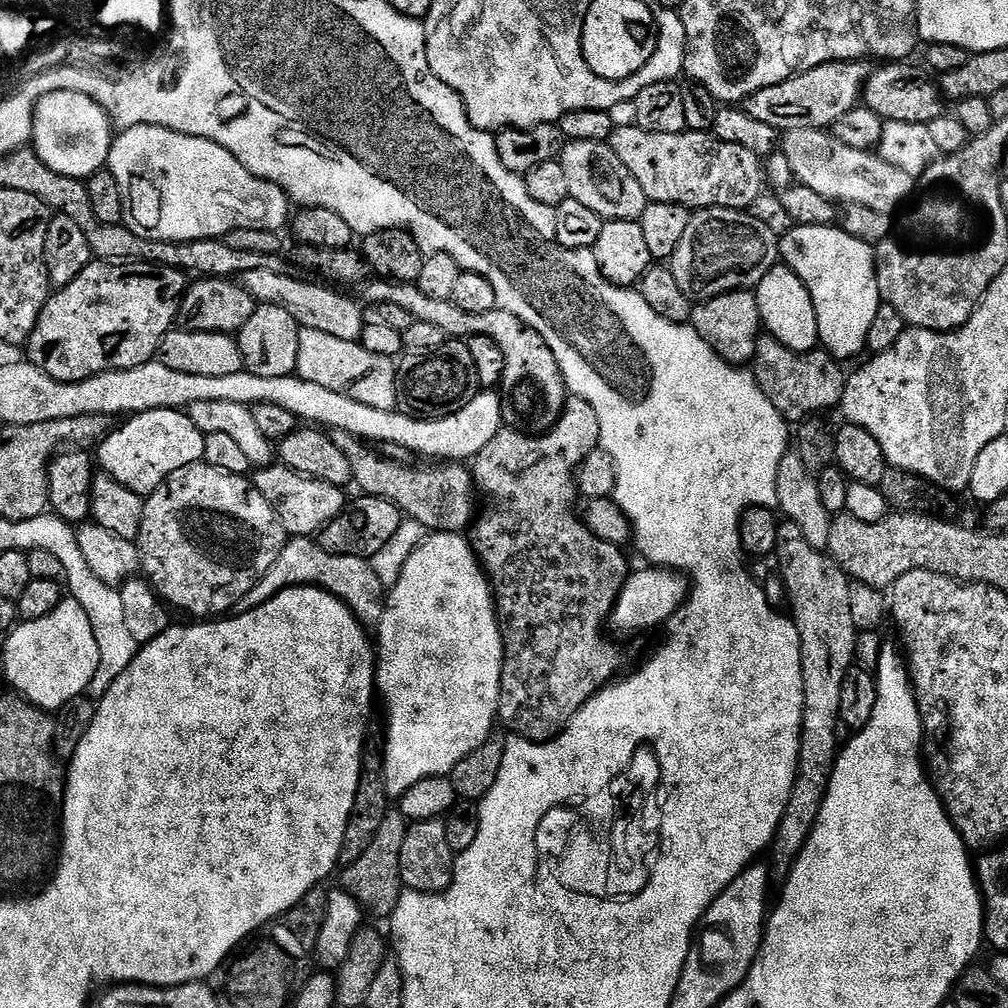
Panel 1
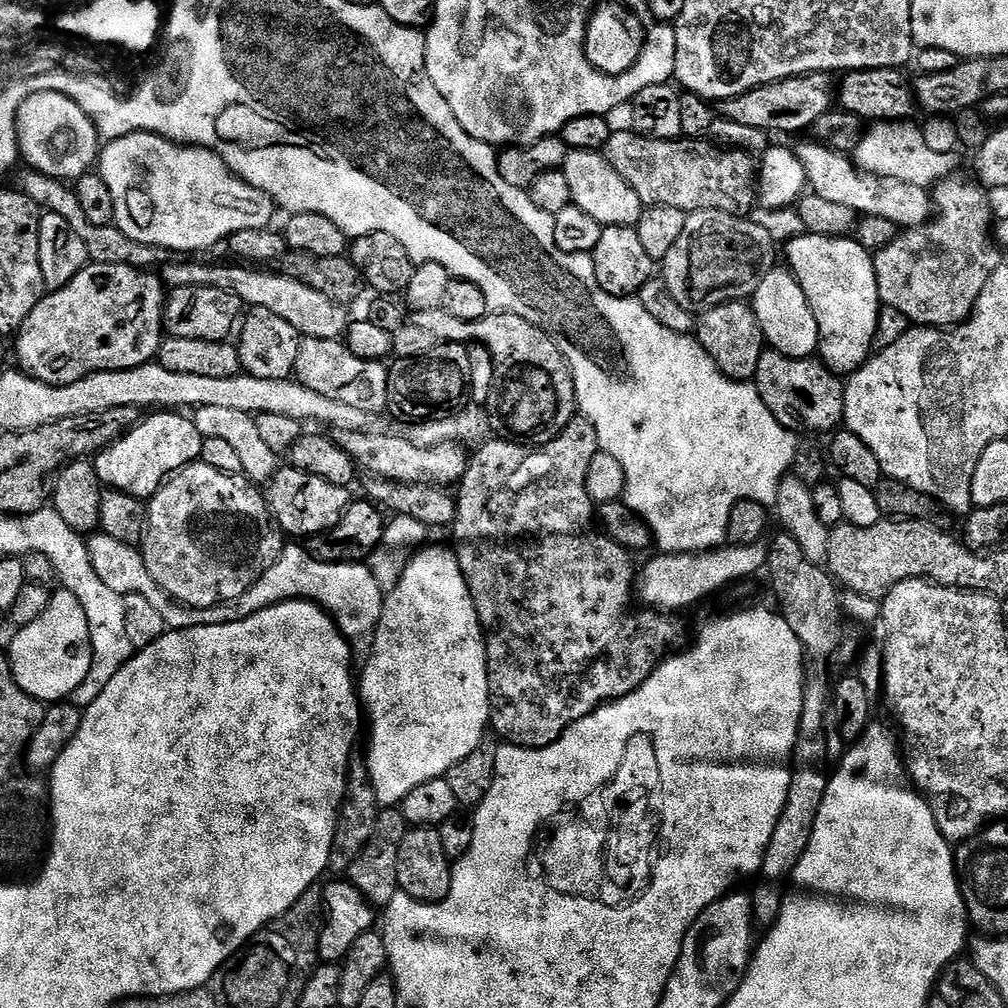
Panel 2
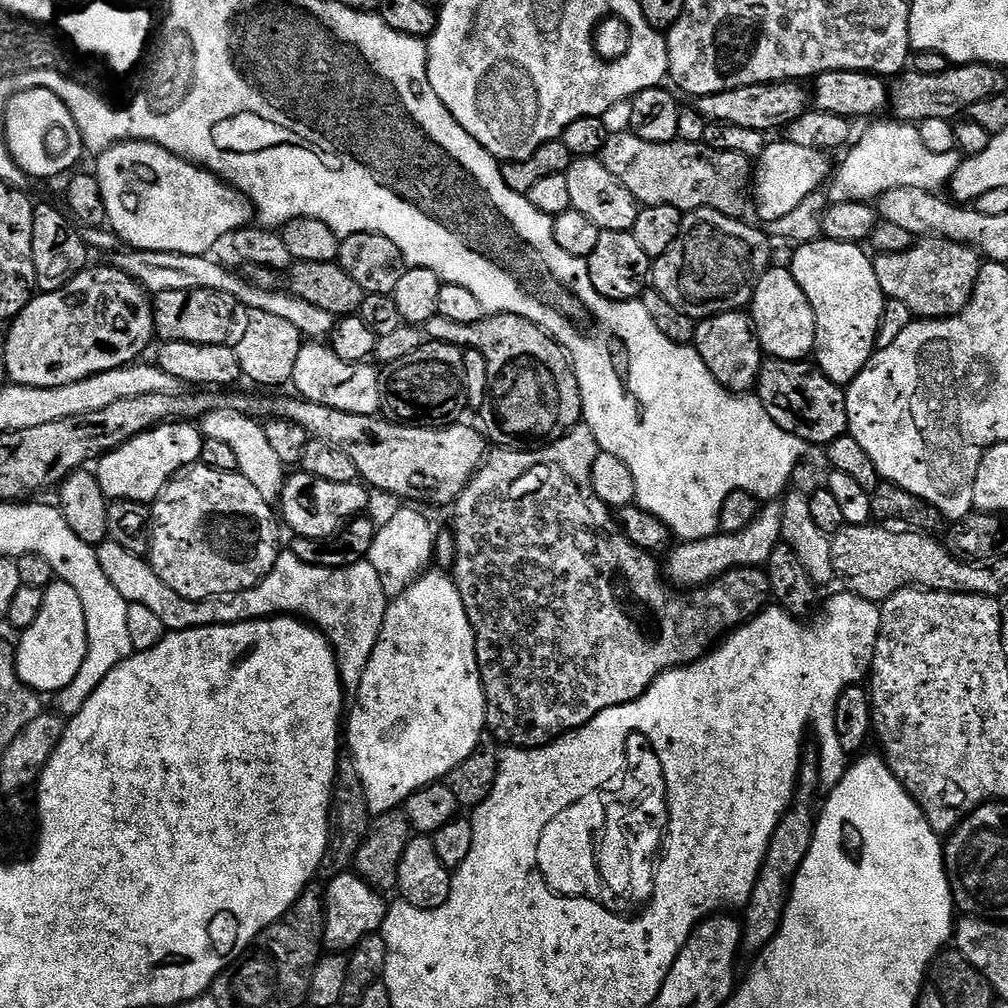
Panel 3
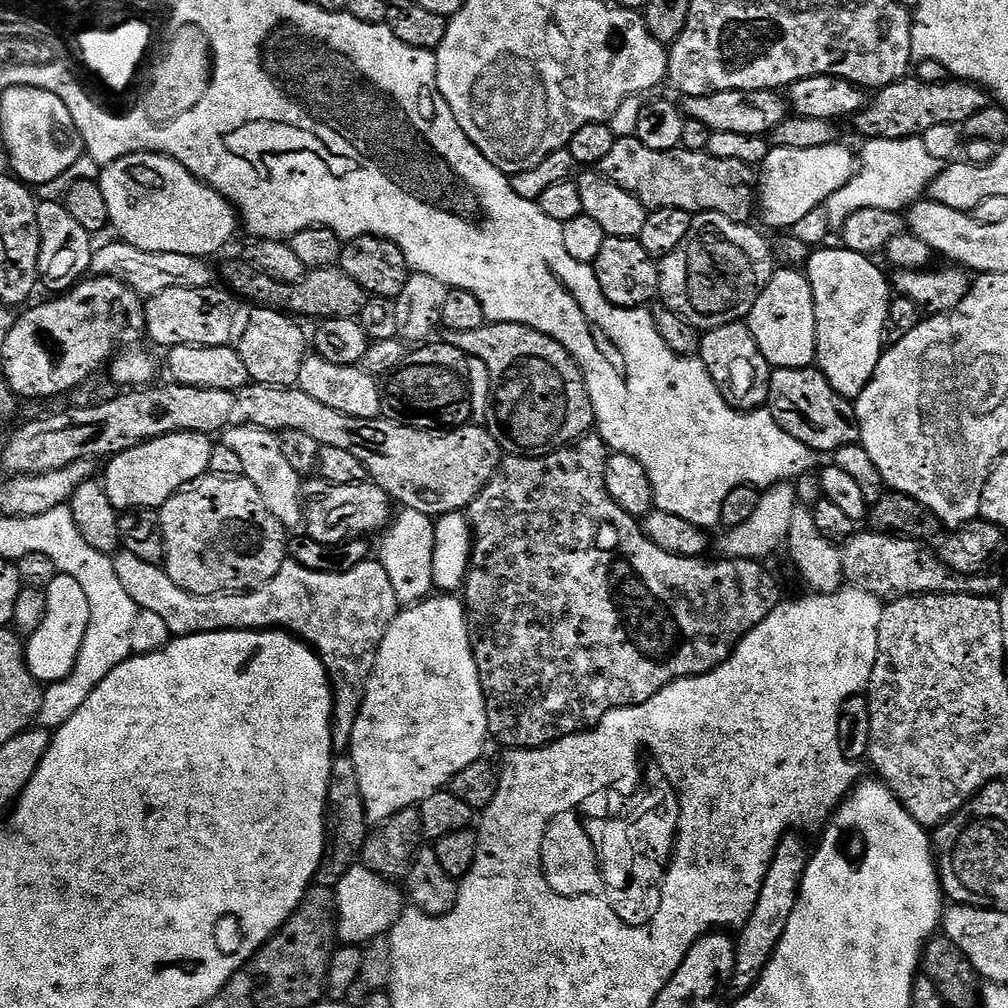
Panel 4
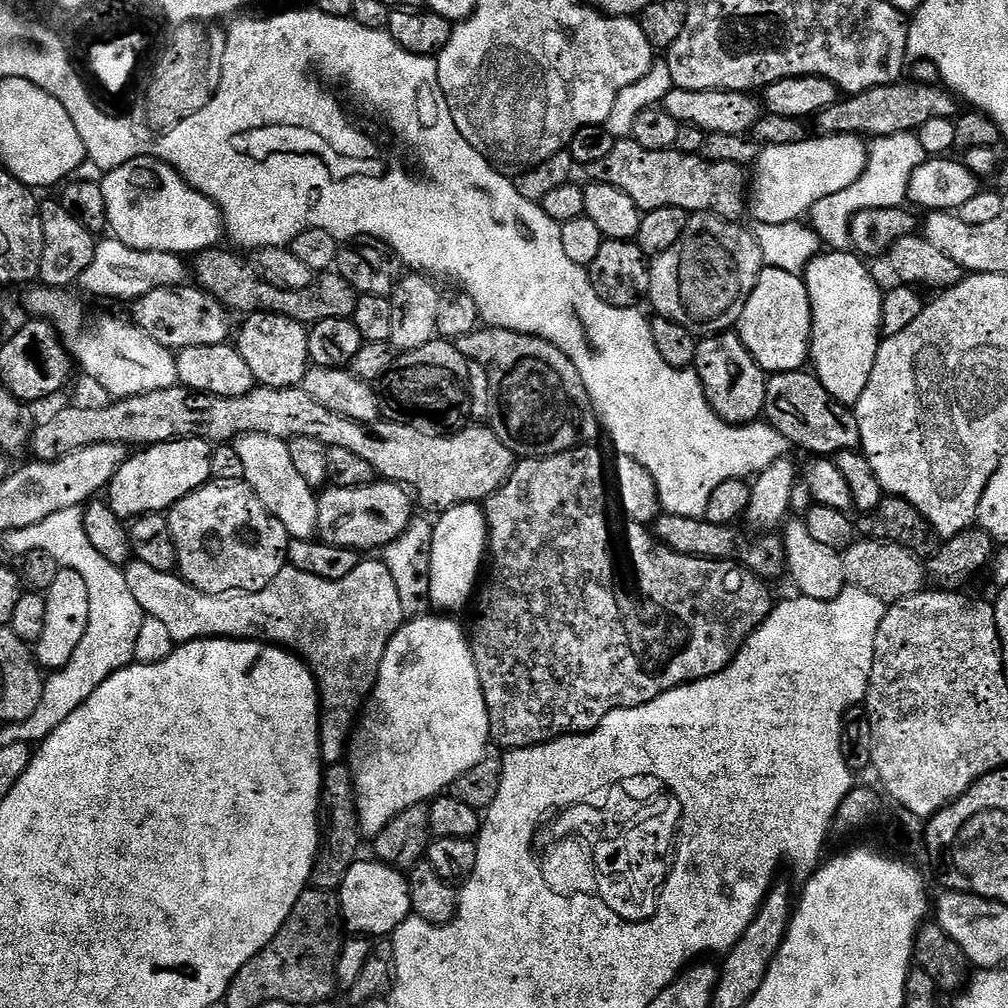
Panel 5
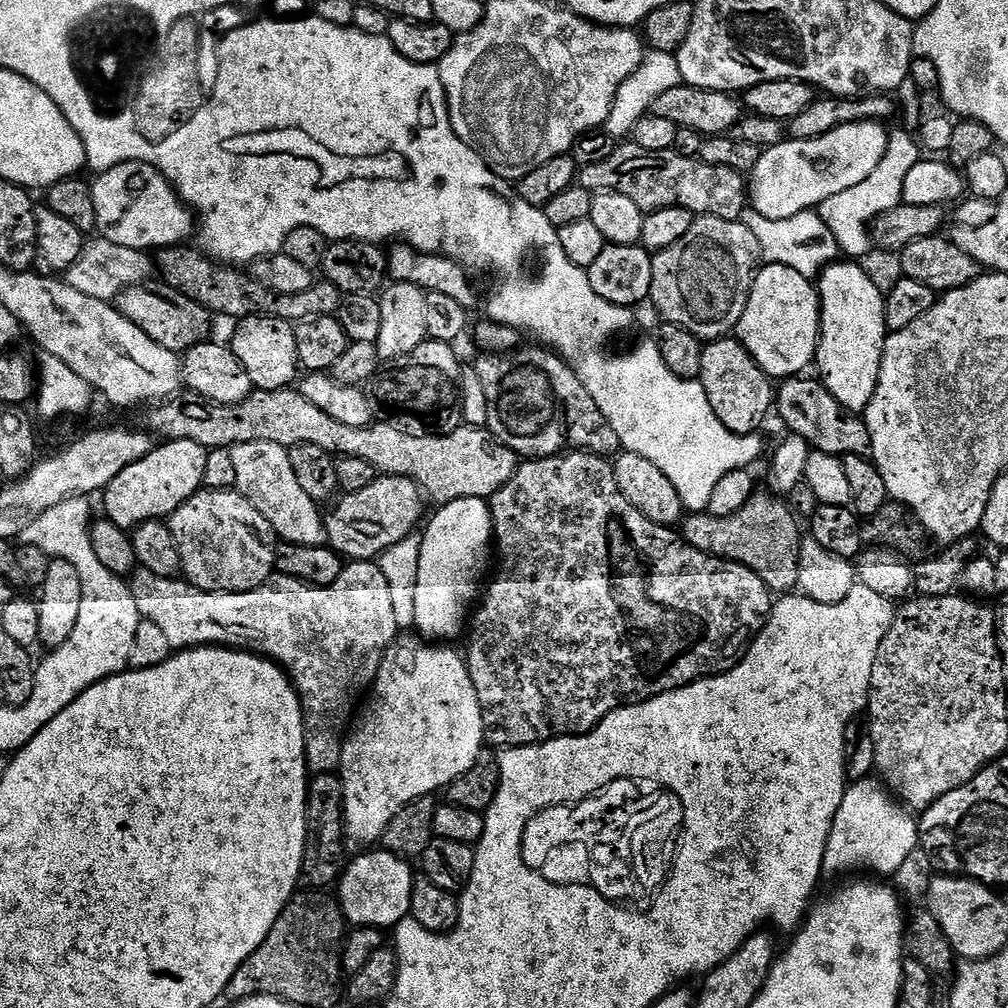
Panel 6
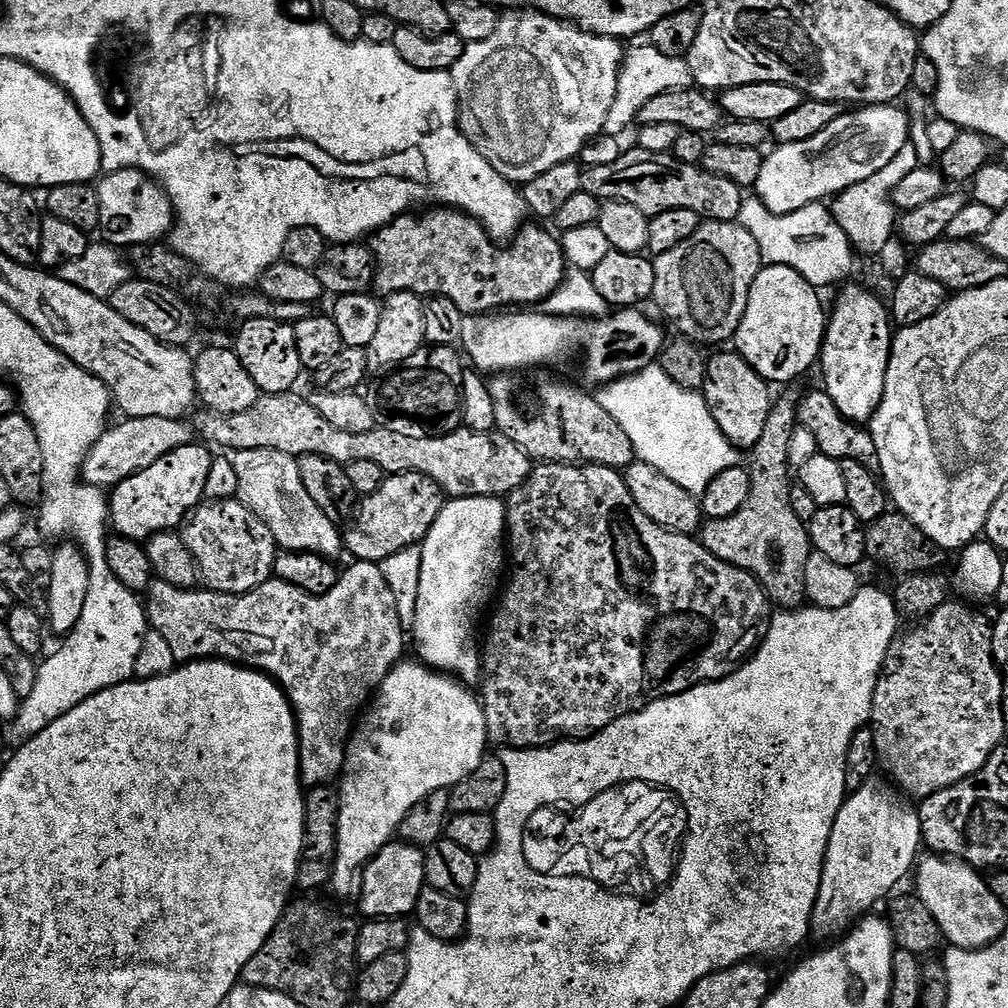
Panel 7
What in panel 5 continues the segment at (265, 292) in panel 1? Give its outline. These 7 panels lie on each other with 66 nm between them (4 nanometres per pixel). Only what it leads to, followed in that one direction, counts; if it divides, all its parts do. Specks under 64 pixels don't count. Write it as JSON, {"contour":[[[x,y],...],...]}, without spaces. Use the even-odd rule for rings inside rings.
{"contour":[[[115,238],[101,239],[94,250],[90,266],[82,270],[78,284],[92,296],[106,296],[114,300],[131,302],[150,290],[159,288],[183,288],[190,280],[190,264],[183,255],[162,250],[134,250],[126,242]]]}

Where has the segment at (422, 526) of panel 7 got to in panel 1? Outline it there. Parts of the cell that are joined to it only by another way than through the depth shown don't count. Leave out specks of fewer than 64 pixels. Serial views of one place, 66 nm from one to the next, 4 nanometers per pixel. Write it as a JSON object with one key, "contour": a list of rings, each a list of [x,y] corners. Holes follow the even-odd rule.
{"contour":[[[279,462],[259,469],[255,475],[254,483],[258,494],[262,494],[262,498],[266,498],[266,502],[270,502],[274,514],[278,514],[289,537],[315,537],[330,521],[338,518],[338,514],[346,503],[345,489],[330,486],[330,482],[318,482],[311,480],[308,476],[300,476]]]}

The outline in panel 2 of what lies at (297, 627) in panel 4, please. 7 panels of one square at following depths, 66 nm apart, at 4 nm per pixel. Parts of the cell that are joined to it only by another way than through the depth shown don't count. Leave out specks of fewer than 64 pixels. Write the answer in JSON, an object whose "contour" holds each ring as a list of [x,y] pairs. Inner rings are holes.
{"contour":[[[97,531],[86,540],[90,566],[94,566],[94,574],[102,578],[102,586],[110,586],[114,594],[125,597],[130,594],[142,594],[162,614],[165,629],[197,628],[207,624],[229,624],[242,622],[242,618],[250,618],[250,614],[258,614],[258,610],[266,610],[275,604],[287,600],[308,600],[317,604],[331,616],[338,630],[348,639],[348,644],[356,654],[371,652],[376,641],[378,622],[382,618],[386,593],[374,582],[374,574],[367,563],[331,564],[318,562],[310,558],[303,543],[288,542],[278,554],[278,562],[246,590],[246,594],[238,594],[238,598],[230,598],[230,602],[210,606],[209,608],[191,608],[179,604],[174,597],[166,594],[154,578],[150,578],[150,570],[146,570],[143,551],[135,544],[118,542],[118,538],[110,538],[105,532]]]}

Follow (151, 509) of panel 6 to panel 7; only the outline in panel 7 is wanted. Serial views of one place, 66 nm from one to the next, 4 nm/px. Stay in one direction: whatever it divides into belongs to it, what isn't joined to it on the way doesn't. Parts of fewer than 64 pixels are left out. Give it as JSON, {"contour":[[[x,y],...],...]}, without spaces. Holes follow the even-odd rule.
{"contour":[[[193,442],[158,458],[154,466],[146,466],[138,474],[126,478],[110,492],[110,524],[119,535],[128,540],[147,542],[154,534],[171,532],[179,529],[187,521],[193,508],[199,508],[204,500],[206,490],[206,474],[210,474],[210,466],[214,459],[213,453],[203,443]]]}

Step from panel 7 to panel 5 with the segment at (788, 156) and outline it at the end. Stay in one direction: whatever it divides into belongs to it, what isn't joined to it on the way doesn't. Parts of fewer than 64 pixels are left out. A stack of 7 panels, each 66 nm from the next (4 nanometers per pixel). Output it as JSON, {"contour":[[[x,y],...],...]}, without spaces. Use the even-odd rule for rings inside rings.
{"contour":[[[821,136],[794,146],[770,146],[757,158],[750,176],[750,216],[755,223],[786,224],[807,217],[819,199],[858,182],[866,170],[869,145],[858,136]]]}

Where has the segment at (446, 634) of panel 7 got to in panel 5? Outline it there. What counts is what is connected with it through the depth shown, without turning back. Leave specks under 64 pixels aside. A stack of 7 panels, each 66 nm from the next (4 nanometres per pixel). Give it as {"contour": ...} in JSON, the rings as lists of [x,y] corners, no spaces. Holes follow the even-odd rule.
{"contour":[[[479,503],[455,504],[454,507],[439,513],[432,529],[430,550],[428,600],[436,607],[433,609],[444,614],[456,614],[452,612],[469,607],[486,564],[487,549],[488,525],[483,507]]]}

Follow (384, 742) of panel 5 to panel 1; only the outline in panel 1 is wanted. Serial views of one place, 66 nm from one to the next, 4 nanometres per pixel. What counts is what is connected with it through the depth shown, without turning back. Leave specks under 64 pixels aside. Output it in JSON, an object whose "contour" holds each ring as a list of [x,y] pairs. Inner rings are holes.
{"contour":[[[437,532],[429,535],[418,546],[418,550],[414,550],[414,554],[410,554],[410,562],[406,562],[405,568],[402,569],[402,578],[398,578],[398,582],[390,589],[386,596],[386,603],[384,606],[384,613],[378,625],[380,631],[380,648],[378,644],[378,655],[374,660],[375,679],[374,688],[380,696],[384,699],[384,708],[388,711],[388,741],[384,744],[384,768],[382,767],[382,779],[384,782],[385,793],[389,797],[399,798],[403,792],[410,790],[410,786],[414,786],[414,782],[422,782],[422,778],[430,778],[431,776],[448,776],[454,770],[454,766],[458,766],[458,762],[462,762],[462,758],[466,758],[466,754],[470,754],[474,750],[478,750],[478,746],[482,746],[493,735],[492,723],[495,725],[498,720],[498,709],[500,706],[500,666],[504,661],[504,647],[502,646],[500,638],[500,624],[496,621],[496,610],[494,601],[492,599],[492,587],[488,585],[488,577],[484,575],[480,561],[472,552],[472,547],[463,535],[454,532]]]}

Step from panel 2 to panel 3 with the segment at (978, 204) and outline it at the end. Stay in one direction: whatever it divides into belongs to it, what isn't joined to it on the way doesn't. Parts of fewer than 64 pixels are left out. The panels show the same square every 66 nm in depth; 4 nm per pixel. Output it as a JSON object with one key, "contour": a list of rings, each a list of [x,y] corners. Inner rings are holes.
{"contour":[[[924,238],[911,248],[889,256],[877,255],[874,260],[878,286],[888,300],[910,306],[913,317],[922,320],[944,320],[956,316],[968,305],[978,282],[982,257],[975,248],[953,240]]]}

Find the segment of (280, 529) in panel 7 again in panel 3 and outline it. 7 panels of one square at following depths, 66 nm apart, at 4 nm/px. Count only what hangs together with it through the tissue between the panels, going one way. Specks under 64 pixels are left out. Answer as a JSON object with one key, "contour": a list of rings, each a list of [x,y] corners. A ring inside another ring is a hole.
{"contour":[[[223,407],[208,412],[199,421],[198,427],[205,440],[226,442],[226,446],[230,446],[231,452],[238,458],[238,471],[250,478],[262,498],[269,502],[279,501],[286,479],[286,465],[278,462],[278,453],[270,447],[264,424],[259,419],[235,412],[233,408]]]}

